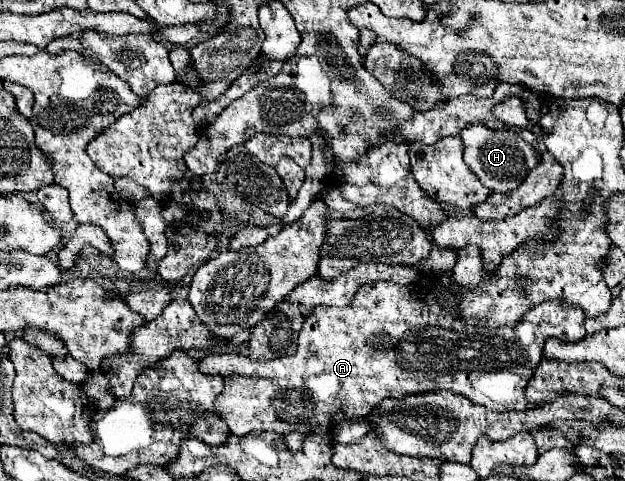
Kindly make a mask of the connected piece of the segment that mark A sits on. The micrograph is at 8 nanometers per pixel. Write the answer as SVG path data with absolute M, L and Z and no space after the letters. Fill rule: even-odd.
M375 281L363 285L349 307L315 307L299 331L297 355L271 361L255 361L241 355L207 355L199 369L207 375L223 375L225 387L215 407L233 435L259 431L309 433L315 427L335 427L343 419L367 417L383 399L405 399L407 395L431 391L455 391L491 411L527 411L539 407L527 401L525 387L543 359L545 341L555 337L563 343L585 339L583 309L569 303L545 301L529 309L515 327L475 327L461 319L457 311L443 311L431 295L415 285Z

